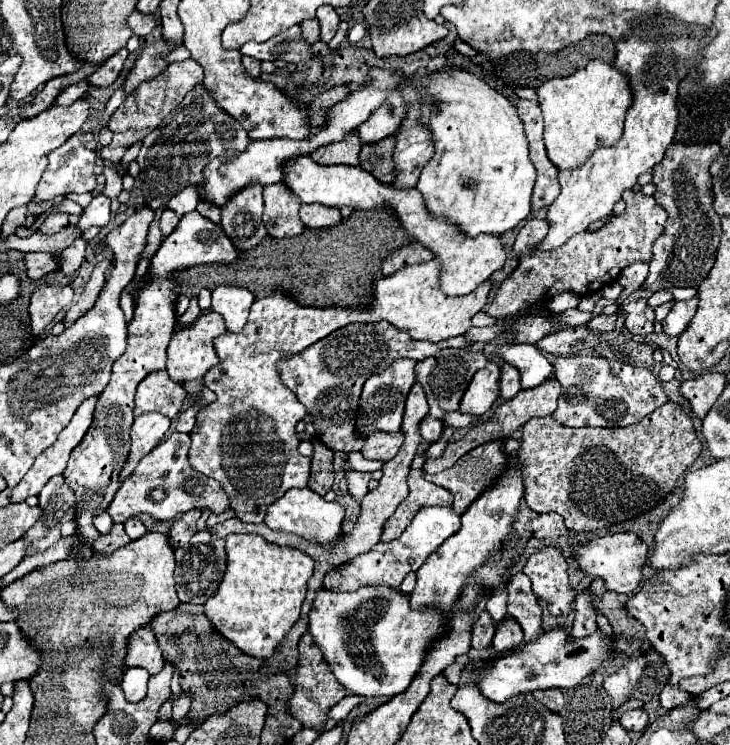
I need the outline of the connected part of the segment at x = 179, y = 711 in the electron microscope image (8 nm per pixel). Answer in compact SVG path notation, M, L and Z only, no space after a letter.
M179 695L179 699L173 703L173 717L171 717L171 725L173 729L177 729L181 725L183 715L189 711L189 697L187 695Z

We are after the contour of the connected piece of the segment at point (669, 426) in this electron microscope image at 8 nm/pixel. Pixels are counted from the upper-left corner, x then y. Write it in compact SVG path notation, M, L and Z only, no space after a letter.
M667 401L655 409L641 423L629 427L583 427L573 429L559 425L553 417L535 417L523 425L521 437L521 463L525 465L525 501L537 513L555 511L565 519L567 529L571 531L595 531L609 527L611 521L631 519L645 509L657 505L673 487L675 481L689 465L699 457L701 443L695 437L691 419L679 409L679 405Z

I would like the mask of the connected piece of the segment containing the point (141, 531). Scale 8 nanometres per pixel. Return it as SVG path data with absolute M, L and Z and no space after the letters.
M131 519L131 521L127 521L125 523L125 533L131 537L131 539L139 539L139 537L143 537L145 533L147 533L147 529L145 529L145 525L139 521L139 519Z

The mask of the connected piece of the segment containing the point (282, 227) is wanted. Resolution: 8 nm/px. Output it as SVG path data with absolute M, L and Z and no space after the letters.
M285 183L265 185L263 199L265 199L263 223L271 237L293 237L305 229L297 215L301 205L299 197Z

